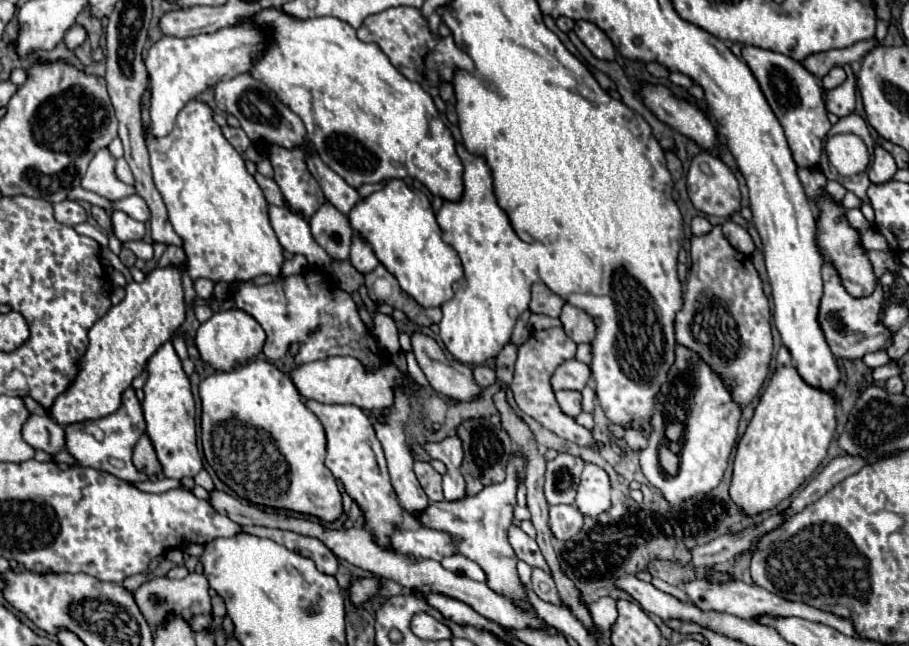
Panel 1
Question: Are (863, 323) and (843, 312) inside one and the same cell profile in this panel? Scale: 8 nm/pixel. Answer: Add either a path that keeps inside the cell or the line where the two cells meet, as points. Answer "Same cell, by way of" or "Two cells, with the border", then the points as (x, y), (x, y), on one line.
Same cell, by way of (853, 320)

